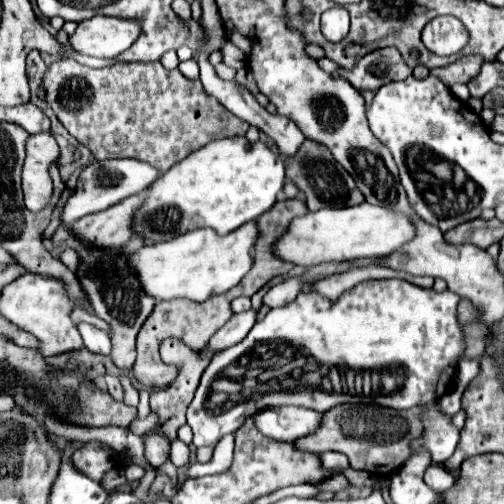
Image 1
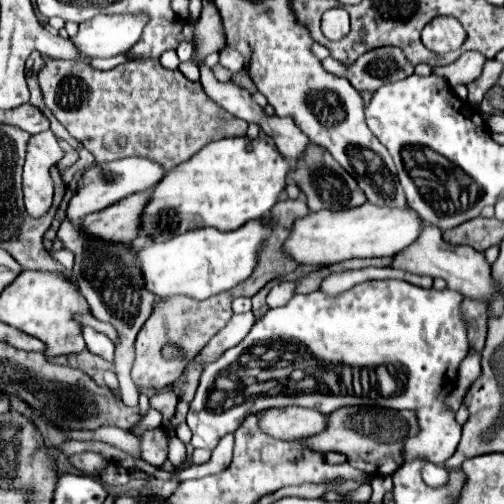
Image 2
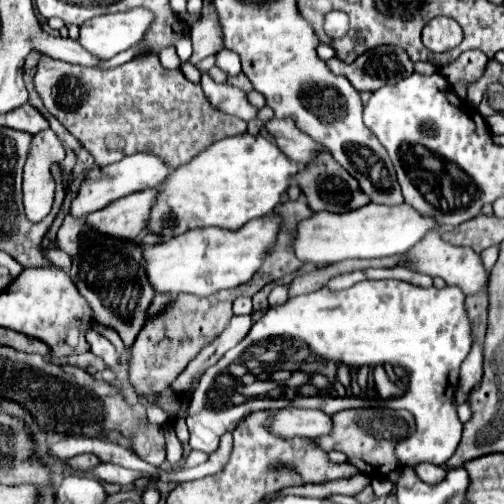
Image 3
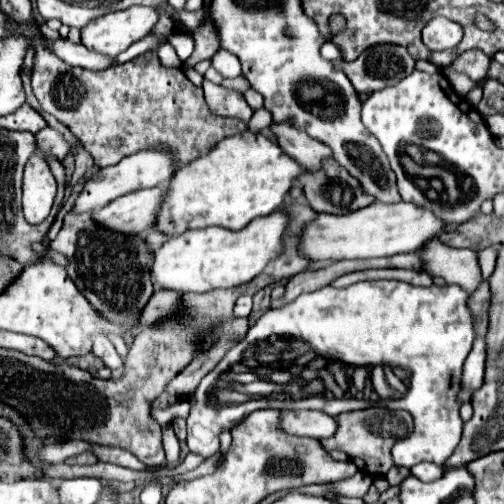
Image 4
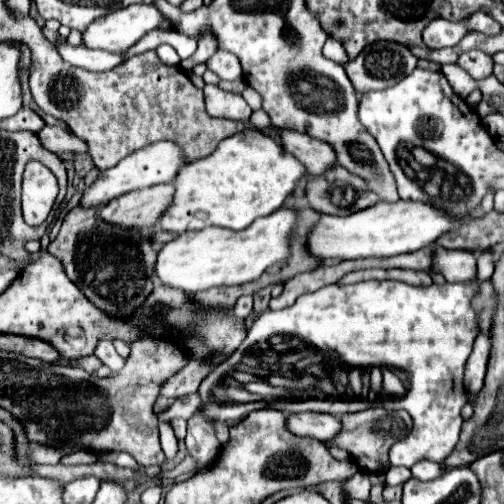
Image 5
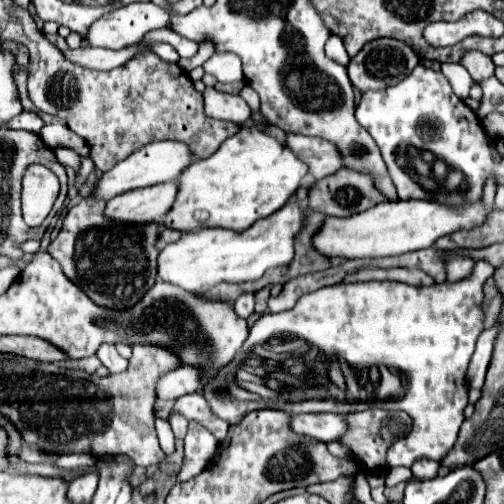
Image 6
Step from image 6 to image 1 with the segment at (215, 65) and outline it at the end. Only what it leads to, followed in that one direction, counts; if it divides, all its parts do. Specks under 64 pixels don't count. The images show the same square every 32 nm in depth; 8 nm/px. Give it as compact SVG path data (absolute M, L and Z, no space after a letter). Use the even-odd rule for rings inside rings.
M226 42L224 48L222 48L222 62L224 62L226 66L234 68L234 70L240 70L240 68L246 64L244 54L242 54L234 44L230 44L230 42Z

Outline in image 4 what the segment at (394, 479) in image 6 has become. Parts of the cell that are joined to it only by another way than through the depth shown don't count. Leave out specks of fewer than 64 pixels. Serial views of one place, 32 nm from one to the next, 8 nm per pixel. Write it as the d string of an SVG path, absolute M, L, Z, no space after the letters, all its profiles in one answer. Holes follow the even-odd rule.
M394 466L394 468L390 468L390 470L388 470L388 474L386 474L386 480L388 480L388 484L390 484L390 486L396 486L396 484L400 484L402 480L406 480L408 476L410 476L410 470Z

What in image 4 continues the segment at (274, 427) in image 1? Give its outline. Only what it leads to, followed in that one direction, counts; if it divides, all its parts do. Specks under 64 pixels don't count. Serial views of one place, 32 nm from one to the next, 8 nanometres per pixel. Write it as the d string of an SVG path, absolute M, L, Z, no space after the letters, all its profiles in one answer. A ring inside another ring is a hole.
M284 410L280 428L292 436L310 436L316 440L336 434L336 418L318 410Z

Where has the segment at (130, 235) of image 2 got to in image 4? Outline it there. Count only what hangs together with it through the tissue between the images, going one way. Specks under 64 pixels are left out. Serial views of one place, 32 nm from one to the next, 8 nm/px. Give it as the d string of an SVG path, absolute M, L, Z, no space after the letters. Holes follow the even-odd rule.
M154 186L154 188L144 188L144 190L136 190L130 192L126 196L120 196L116 200L112 200L110 204L106 204L104 208L94 212L94 220L98 224L108 226L110 230L116 232L124 232L124 234L140 234L152 250L161 247L169 237L158 230L154 230L153 226L156 224L156 210L160 210L160 204L164 202L164 196L168 194L168 186Z

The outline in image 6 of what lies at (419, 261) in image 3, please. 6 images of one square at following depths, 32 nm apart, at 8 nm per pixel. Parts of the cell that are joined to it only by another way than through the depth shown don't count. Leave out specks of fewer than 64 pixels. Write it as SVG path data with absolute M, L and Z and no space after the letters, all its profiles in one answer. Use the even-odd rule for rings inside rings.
M454 254L448 260L448 266L446 266L446 280L448 282L458 282L458 280L466 278L472 272L472 266L474 266L474 262L470 258Z

